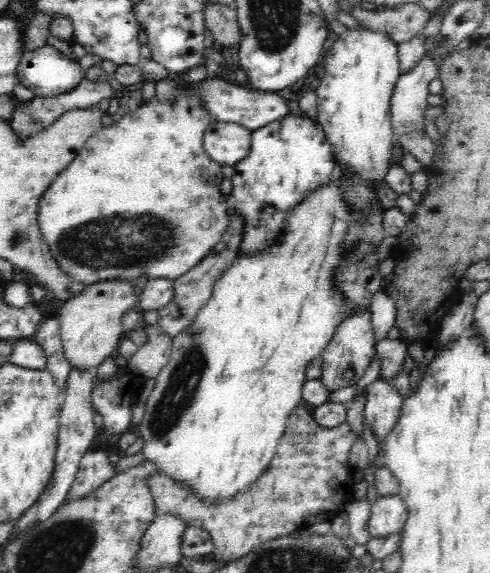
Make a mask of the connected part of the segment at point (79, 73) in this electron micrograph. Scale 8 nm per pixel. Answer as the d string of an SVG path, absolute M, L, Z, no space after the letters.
M44 45L36 50L26 51L16 68L17 82L30 88L36 97L53 97L74 90L85 77L79 63L70 59L51 45Z

